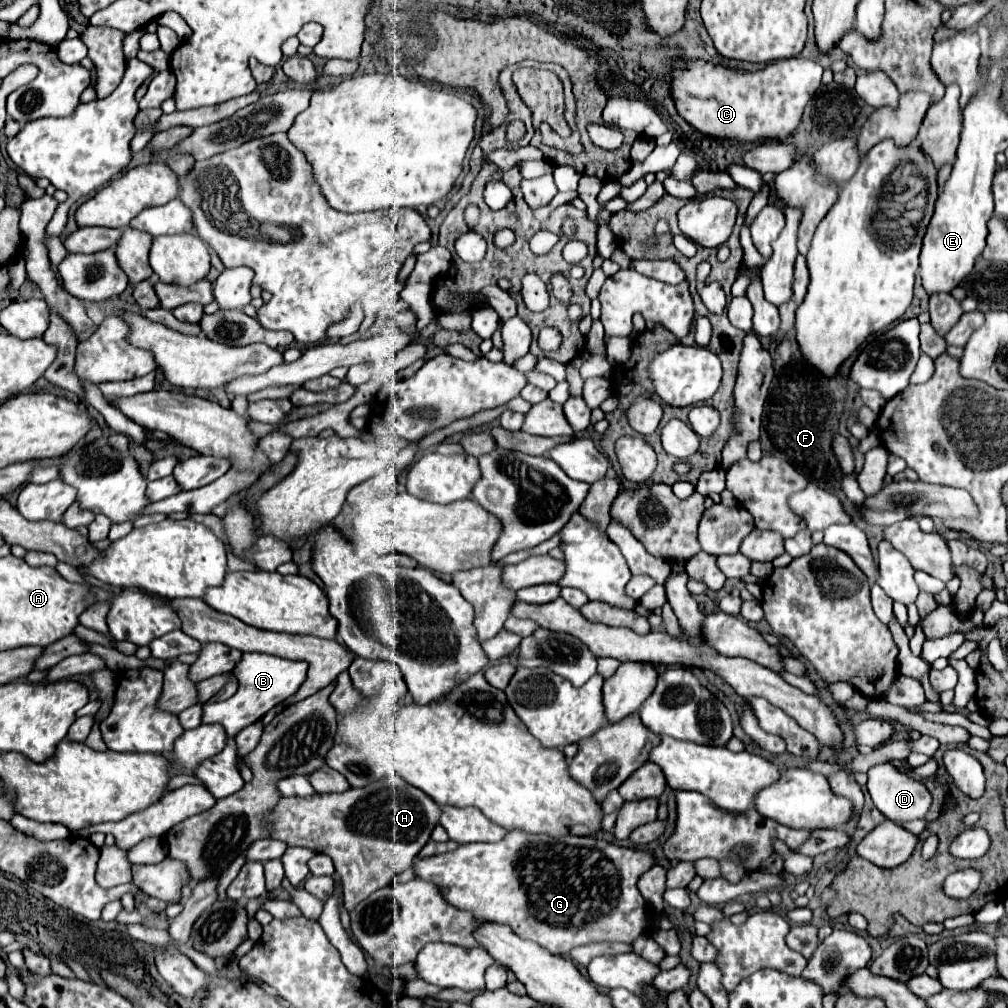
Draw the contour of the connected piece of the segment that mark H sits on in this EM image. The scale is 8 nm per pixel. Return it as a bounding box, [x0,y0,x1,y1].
[267,781,441,911]

